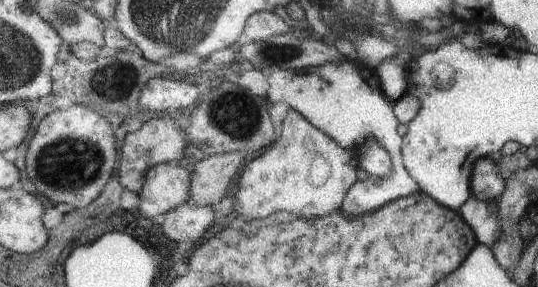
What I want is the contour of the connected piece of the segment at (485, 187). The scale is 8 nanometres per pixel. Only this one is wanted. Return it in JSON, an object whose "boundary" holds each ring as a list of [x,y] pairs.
{"boundary":[[[481,157],[472,165],[469,190],[477,201],[499,201],[505,189],[504,179],[489,157]]]}

